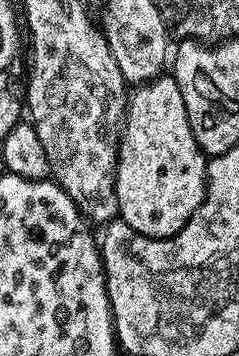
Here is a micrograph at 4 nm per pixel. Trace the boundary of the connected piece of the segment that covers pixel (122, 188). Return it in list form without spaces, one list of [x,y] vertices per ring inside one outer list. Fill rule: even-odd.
[[[158,76],[142,85],[136,85],[127,99],[127,112],[119,136],[119,159],[115,165],[115,195],[119,218],[129,228],[150,238],[172,238],[201,208],[207,195],[208,155],[197,144],[185,112],[185,100],[174,76]]]

